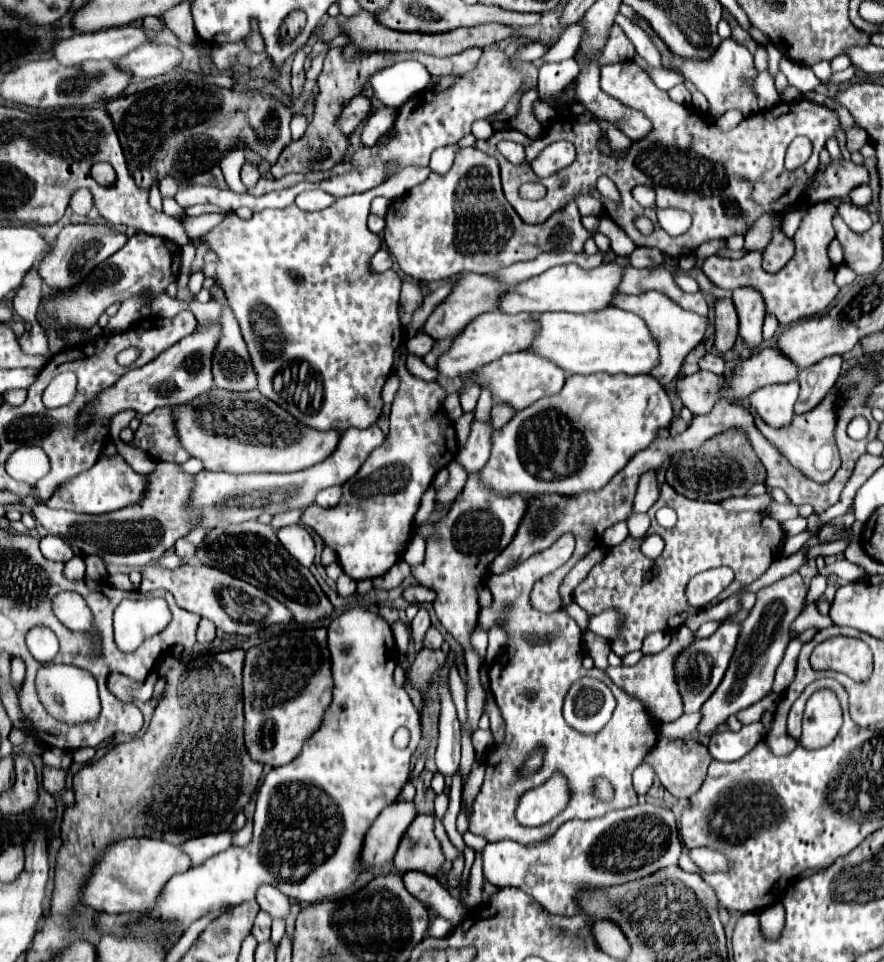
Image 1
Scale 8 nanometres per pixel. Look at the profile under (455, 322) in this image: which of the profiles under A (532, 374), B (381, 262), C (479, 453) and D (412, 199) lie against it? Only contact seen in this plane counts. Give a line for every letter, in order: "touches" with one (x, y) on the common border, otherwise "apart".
A: apart
B: apart
C: apart
D: touches (476, 273)

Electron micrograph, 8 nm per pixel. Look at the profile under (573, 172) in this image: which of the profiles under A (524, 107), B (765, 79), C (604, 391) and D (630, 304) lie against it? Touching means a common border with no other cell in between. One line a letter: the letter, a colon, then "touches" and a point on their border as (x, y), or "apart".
A: touches (524, 133)
B: touches (769, 108)
C: apart
D: apart

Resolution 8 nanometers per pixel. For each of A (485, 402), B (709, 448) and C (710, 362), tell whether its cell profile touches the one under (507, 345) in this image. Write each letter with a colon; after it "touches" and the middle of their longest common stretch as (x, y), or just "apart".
A: apart
B: apart
C: apart

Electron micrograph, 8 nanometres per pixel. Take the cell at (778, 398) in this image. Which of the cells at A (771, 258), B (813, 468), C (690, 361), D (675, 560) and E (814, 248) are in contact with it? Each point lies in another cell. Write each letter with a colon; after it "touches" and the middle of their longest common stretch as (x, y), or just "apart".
A: apart
B: touches (771, 425)
C: apart
D: apart
E: apart

